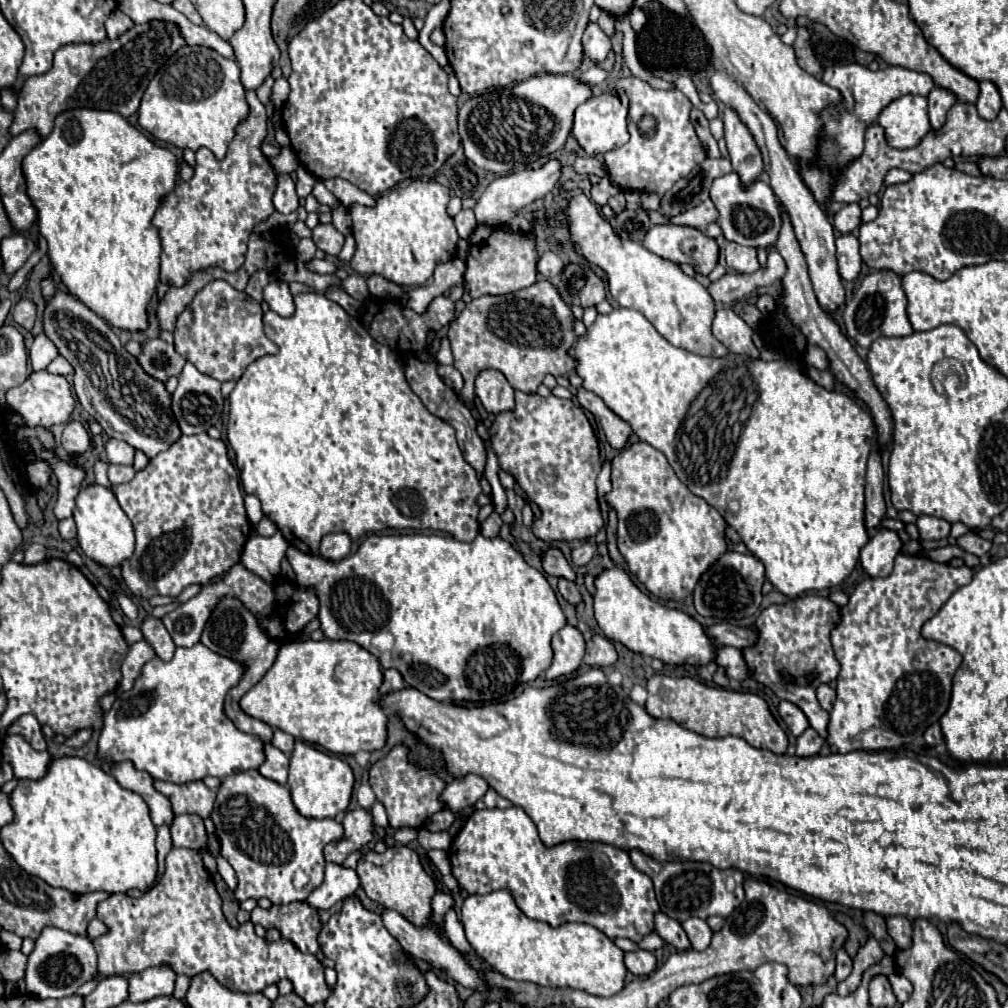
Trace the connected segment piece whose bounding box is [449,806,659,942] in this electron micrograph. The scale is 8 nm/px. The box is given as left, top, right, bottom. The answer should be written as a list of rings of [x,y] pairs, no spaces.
[[[513,806],[507,810],[475,810],[467,824],[455,836],[449,860],[453,874],[465,894],[489,894],[495,890],[511,890],[517,906],[535,920],[547,922],[551,926],[561,926],[567,922],[591,924],[609,938],[629,938],[639,942],[643,936],[653,932],[653,916],[659,910],[651,878],[639,872],[625,850],[603,842],[561,842],[555,846],[545,846],[537,834],[533,820],[523,808]]]

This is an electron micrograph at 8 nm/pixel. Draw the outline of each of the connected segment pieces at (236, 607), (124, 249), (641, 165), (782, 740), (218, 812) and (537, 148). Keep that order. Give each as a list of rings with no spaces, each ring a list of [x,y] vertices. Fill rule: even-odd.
[[[223,596],[223,598],[219,600],[219,606],[213,610],[213,614],[211,614],[211,618],[209,618],[209,622],[207,622],[205,630],[203,630],[201,642],[203,642],[209,650],[213,650],[213,652],[217,652],[217,654],[221,654],[221,656],[227,656],[227,658],[235,658],[235,660],[239,660],[241,664],[247,666],[247,672],[245,672],[245,676],[241,678],[241,682],[239,682],[235,688],[231,688],[229,694],[227,694],[225,712],[227,712],[227,716],[233,720],[233,724],[235,724],[241,732],[259,736],[261,740],[269,742],[271,736],[273,736],[273,730],[271,730],[265,722],[247,716],[247,714],[241,710],[239,700],[241,700],[241,696],[243,696],[247,690],[251,690],[251,688],[265,676],[265,672],[271,668],[271,664],[275,662],[275,656],[277,656],[277,650],[279,650],[279,642],[271,640],[271,638],[265,634],[265,630],[259,626],[257,618],[255,618],[237,598],[229,598],[229,596]]]
[[[71,108],[65,112],[59,112],[55,116],[55,126],[53,132],[43,138],[25,158],[23,158],[23,176],[27,182],[27,196],[31,198],[33,206],[39,212],[39,232],[47,240],[47,254],[49,260],[55,268],[55,272],[61,276],[63,284],[71,294],[75,294],[89,310],[99,314],[105,322],[109,322],[115,328],[121,330],[145,330],[147,328],[147,304],[157,288],[159,282],[159,256],[161,256],[161,240],[159,240],[159,230],[153,226],[153,214],[165,194],[169,194],[175,188],[175,178],[177,178],[177,158],[173,156],[171,150],[163,146],[155,146],[153,140],[149,140],[145,134],[141,134],[135,126],[127,122],[127,118],[119,116],[117,112],[103,112],[103,110],[91,110],[91,108]]]
[[[635,76],[621,78],[621,80],[625,82],[623,88],[629,96],[629,120],[627,122],[629,122],[631,140],[621,148],[605,152],[603,162],[607,166],[609,176],[617,182],[617,186],[623,192],[637,190],[637,192],[655,192],[655,194],[663,196],[667,190],[671,190],[671,186],[677,180],[685,178],[697,164],[701,164],[707,158],[707,152],[689,118],[693,104],[677,88],[655,90],[647,82],[643,82]],[[645,114],[651,114],[657,120],[655,132],[639,130],[639,120]]]
[[[655,674],[647,682],[647,704],[645,710],[653,718],[669,718],[683,728],[697,732],[707,738],[739,736],[755,748],[771,750],[775,754],[786,754],[789,746],[787,734],[779,728],[767,702],[757,694],[743,694],[726,688],[713,688],[695,678],[671,678]]]
[[[259,770],[237,772],[237,774],[227,776],[221,782],[217,790],[215,808],[211,812],[211,820],[215,824],[217,838],[221,842],[221,856],[233,866],[237,874],[235,898],[239,902],[249,900],[249,898],[255,898],[255,900],[269,898],[273,904],[289,904],[289,902],[305,900],[323,882],[323,868],[325,868],[323,846],[343,836],[343,826],[331,818],[315,820],[315,818],[301,816],[291,802],[289,790],[269,778],[263,778]],[[297,870],[303,870],[309,876],[309,884],[301,890],[293,886],[293,876]]]
[[[541,74],[513,88],[499,88],[469,98],[459,108],[459,136],[465,156],[479,168],[511,174],[557,150],[563,150],[573,126],[573,112],[593,96],[591,84],[567,74]]]

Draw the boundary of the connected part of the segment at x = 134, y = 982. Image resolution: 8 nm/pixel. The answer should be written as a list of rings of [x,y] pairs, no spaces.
[[[169,964],[147,968],[129,976],[129,1000],[145,1002],[157,996],[171,996],[175,988],[175,970]]]

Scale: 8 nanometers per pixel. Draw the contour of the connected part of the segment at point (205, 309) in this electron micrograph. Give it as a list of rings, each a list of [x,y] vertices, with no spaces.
[[[213,280],[201,288],[193,302],[177,316],[175,350],[197,366],[199,372],[225,380],[239,380],[245,368],[261,356],[277,354],[279,348],[263,332],[263,310],[245,292],[235,290],[225,280]]]

